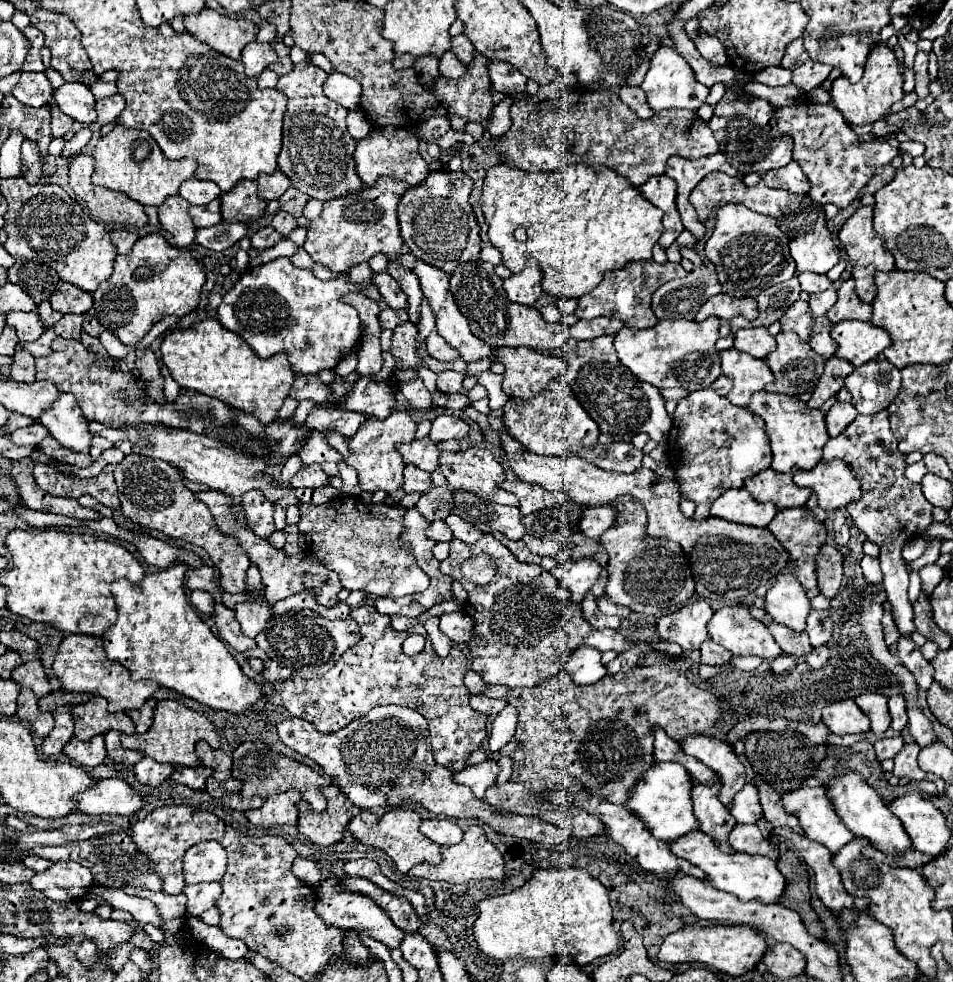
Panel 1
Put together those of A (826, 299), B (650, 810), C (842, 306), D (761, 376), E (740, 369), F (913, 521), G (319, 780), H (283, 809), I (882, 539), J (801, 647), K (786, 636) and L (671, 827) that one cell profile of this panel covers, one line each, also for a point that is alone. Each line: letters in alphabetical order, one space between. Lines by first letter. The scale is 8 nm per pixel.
A
B L
C
D E
F I
G
H
J K

